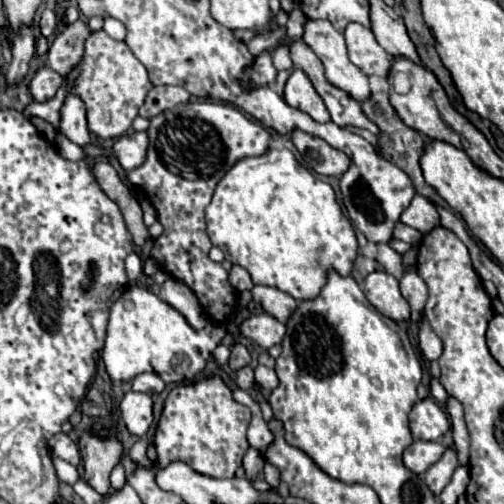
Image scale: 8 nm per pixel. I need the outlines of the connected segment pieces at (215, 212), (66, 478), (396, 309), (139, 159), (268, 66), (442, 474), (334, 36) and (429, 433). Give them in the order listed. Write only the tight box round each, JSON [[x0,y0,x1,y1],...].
[[205,147,359,301],[53,457,79,485],[363,271,409,321],[113,133,147,171],[247,51,277,85],[425,449,457,497],[303,19,371,101],[409,397,451,441]]

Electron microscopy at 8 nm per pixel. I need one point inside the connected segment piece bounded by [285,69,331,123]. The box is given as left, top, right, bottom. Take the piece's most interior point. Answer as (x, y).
(299, 93)

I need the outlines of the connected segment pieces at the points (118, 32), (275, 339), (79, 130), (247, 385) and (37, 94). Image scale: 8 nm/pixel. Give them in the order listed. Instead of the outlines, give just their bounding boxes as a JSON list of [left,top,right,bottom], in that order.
[[103,17,125,39],[239,313,285,349],[59,93,91,147],[237,365,255,391],[29,67,63,101]]

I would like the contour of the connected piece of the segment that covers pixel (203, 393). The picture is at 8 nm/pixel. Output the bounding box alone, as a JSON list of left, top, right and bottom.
[155,377,251,479]

